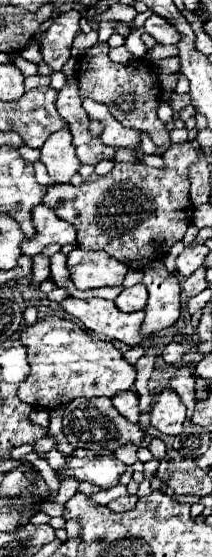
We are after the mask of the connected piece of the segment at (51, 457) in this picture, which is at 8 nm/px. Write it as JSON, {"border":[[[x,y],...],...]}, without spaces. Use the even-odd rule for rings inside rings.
{"border":[[[51,449],[47,455],[45,455],[45,459],[47,459],[47,463],[55,469],[55,473],[65,473],[63,471],[63,465],[65,465],[65,455],[63,453],[59,453],[57,449]]]}

